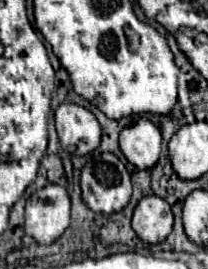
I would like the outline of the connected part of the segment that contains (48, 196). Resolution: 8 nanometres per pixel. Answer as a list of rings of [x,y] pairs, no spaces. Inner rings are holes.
[[[48,185],[26,203],[24,231],[40,245],[54,243],[70,225],[70,197],[64,187]]]

